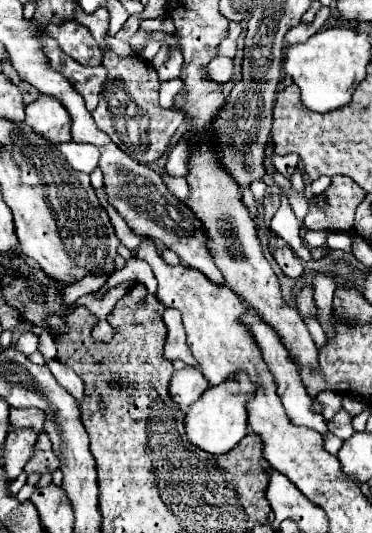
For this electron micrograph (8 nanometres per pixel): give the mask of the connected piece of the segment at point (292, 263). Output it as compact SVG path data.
M288 246L276 248L274 258L276 258L276 262L280 264L280 268L282 268L282 272L284 272L286 276L290 276L290 278L300 278L300 276L304 274L304 268L302 268L302 264L300 264L300 258L294 254L292 248L288 248Z

